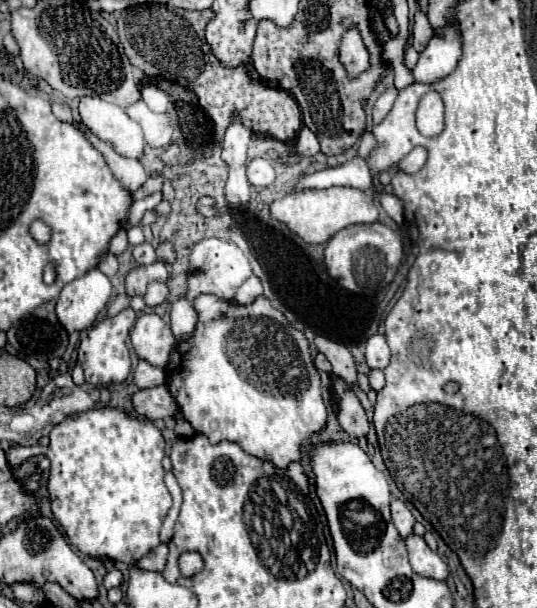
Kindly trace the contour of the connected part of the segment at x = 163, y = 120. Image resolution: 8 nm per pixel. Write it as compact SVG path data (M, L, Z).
M138 100L132 106L128 106L126 114L142 126L144 140L150 146L160 148L160 146L168 146L172 142L174 128L170 124L170 116L168 114L156 114L156 112L152 112L146 106L144 100Z

